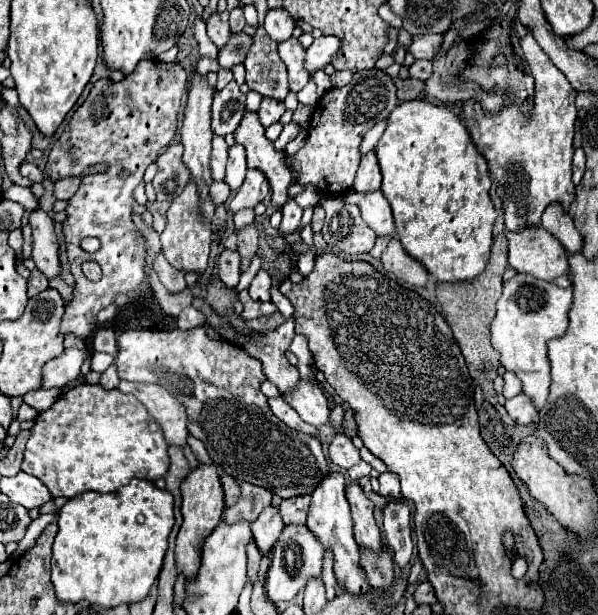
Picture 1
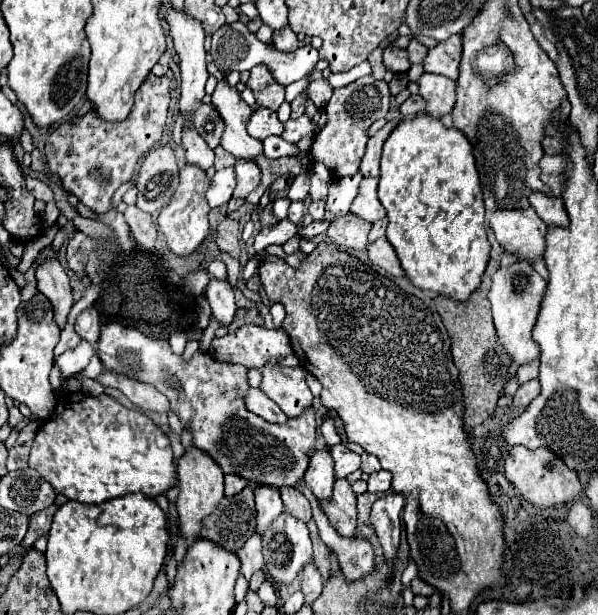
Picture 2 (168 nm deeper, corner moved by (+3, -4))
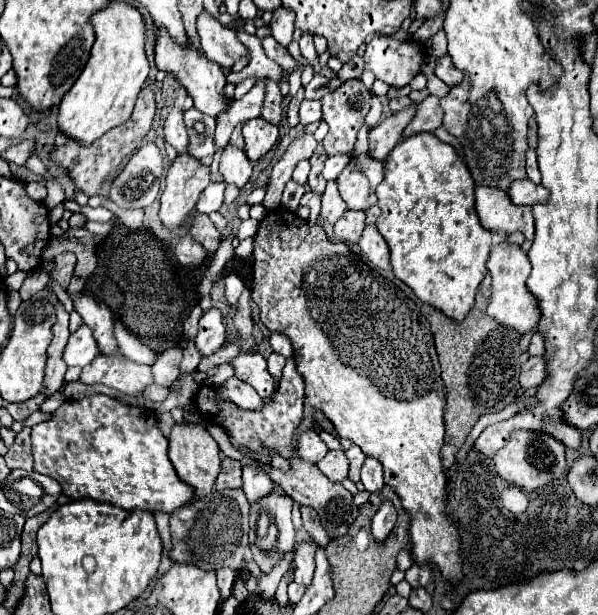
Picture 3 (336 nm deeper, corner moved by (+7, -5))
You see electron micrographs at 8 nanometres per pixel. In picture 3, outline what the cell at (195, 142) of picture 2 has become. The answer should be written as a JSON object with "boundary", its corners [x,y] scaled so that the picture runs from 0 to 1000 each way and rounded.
{"boundary":[[[289,177],[279,187],[273,220],[276,220],[276,229],[299,246],[299,252],[313,249],[313,233],[316,229],[313,229],[313,216],[309,216],[309,203],[306,203],[306,180],[303,177]]]}

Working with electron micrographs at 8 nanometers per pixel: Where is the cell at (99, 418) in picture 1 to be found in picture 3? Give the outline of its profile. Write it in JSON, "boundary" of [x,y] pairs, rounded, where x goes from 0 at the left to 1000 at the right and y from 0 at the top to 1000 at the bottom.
{"boundary":[[[152,642],[132,652],[109,652],[82,685],[55,694],[52,704],[59,766],[89,776],[105,792],[105,802],[119,811],[159,811],[186,818],[209,831],[239,828],[249,834],[286,834],[309,818],[323,815],[326,802],[319,789],[303,785],[289,753],[279,743],[279,714],[266,701],[263,675],[239,662],[209,659],[179,642]]]}

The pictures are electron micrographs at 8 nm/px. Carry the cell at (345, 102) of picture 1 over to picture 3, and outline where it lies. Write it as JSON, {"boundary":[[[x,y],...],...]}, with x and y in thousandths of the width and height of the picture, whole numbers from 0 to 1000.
{"boundary":[[[587,128],[580,135],[574,135],[567,145],[547,151],[537,161],[537,171],[540,171],[540,197],[550,203],[550,213],[547,213],[547,220],[543,220],[537,236],[543,239],[550,255],[590,246],[597,216],[607,207],[610,187],[614,187],[617,171],[620,171],[620,148],[600,128]]]}

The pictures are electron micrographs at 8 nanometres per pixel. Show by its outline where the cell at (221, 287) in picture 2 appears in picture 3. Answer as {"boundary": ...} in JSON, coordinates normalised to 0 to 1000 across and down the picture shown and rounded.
{"boundary":[[[353,499],[333,522],[333,541],[326,548],[326,564],[336,580],[356,577],[376,558],[376,528],[370,506]]]}

